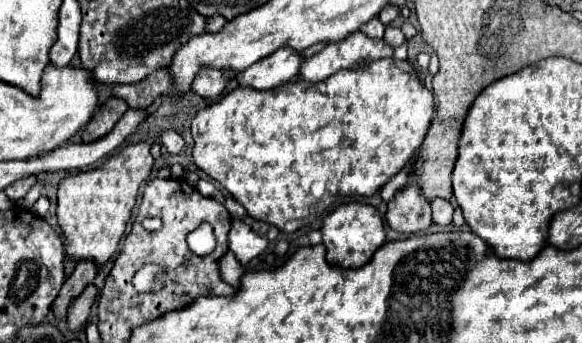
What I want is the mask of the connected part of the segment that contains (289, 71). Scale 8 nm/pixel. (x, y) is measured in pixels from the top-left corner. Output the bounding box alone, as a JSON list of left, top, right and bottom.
[236,47,304,89]

